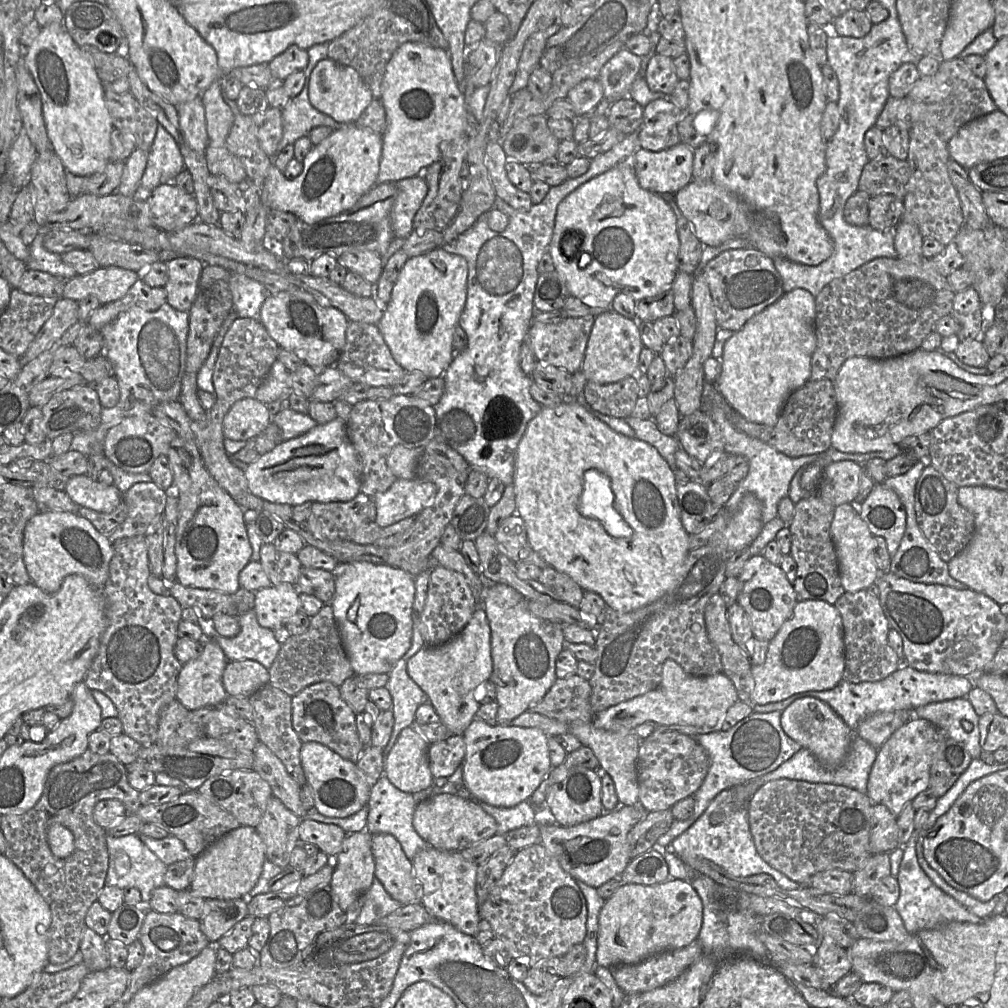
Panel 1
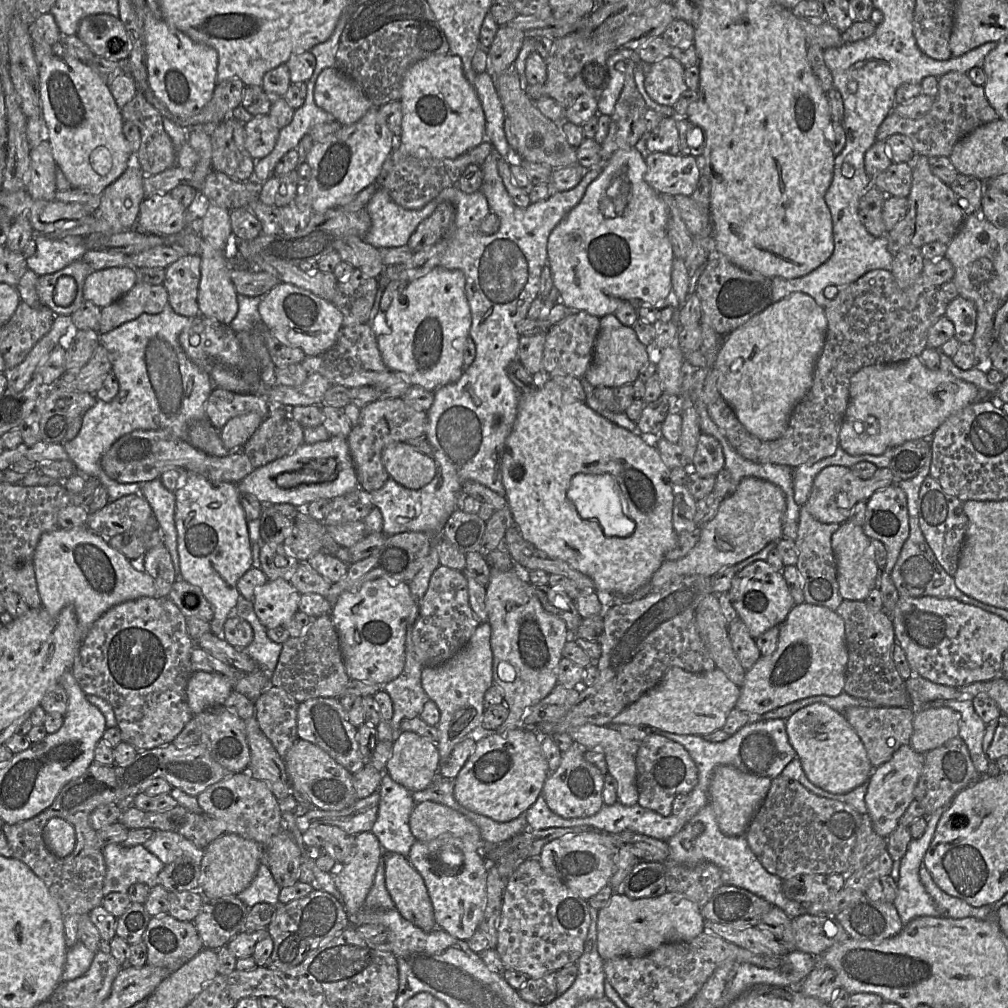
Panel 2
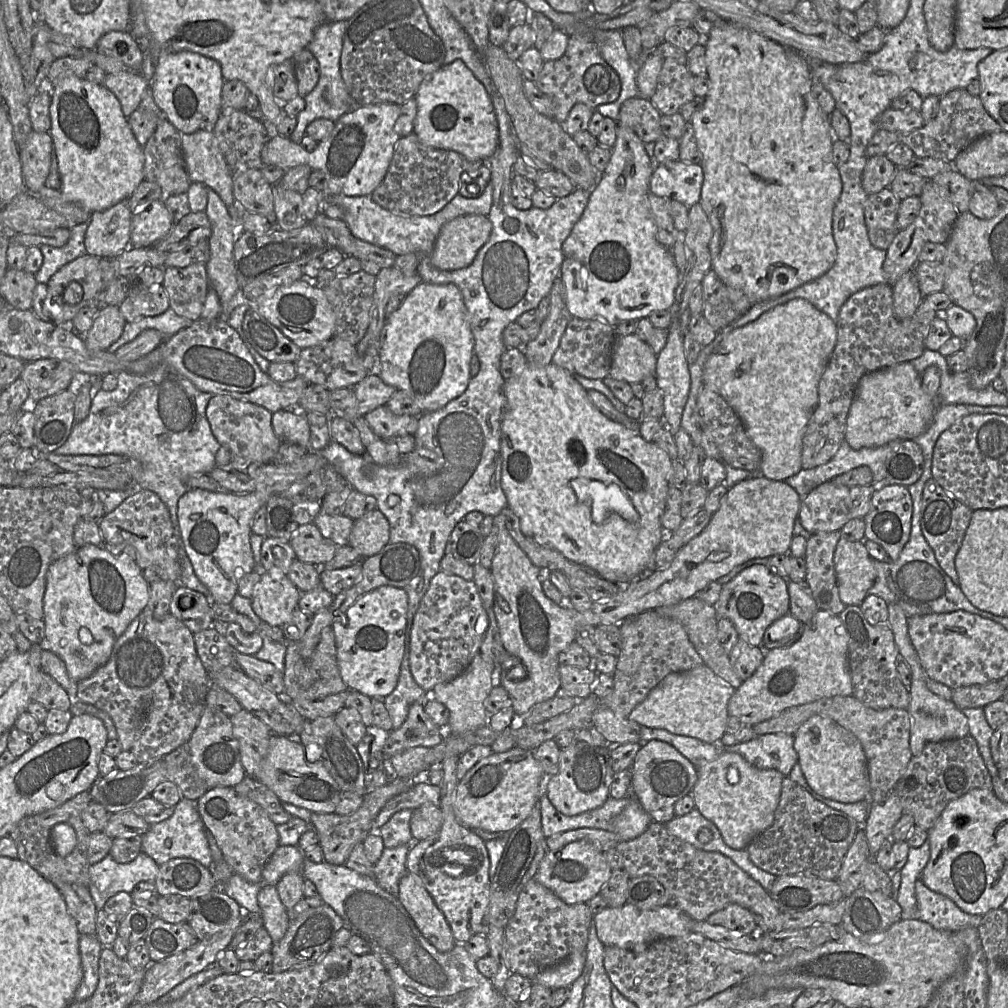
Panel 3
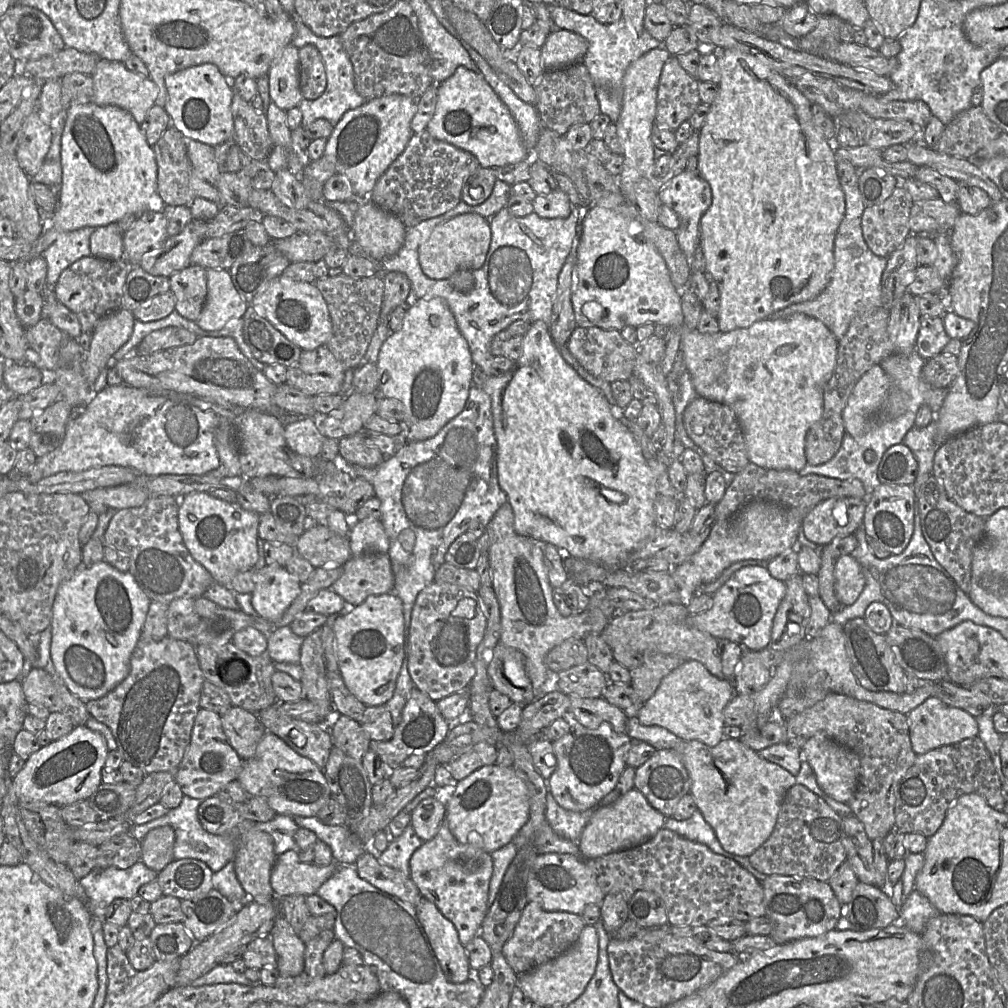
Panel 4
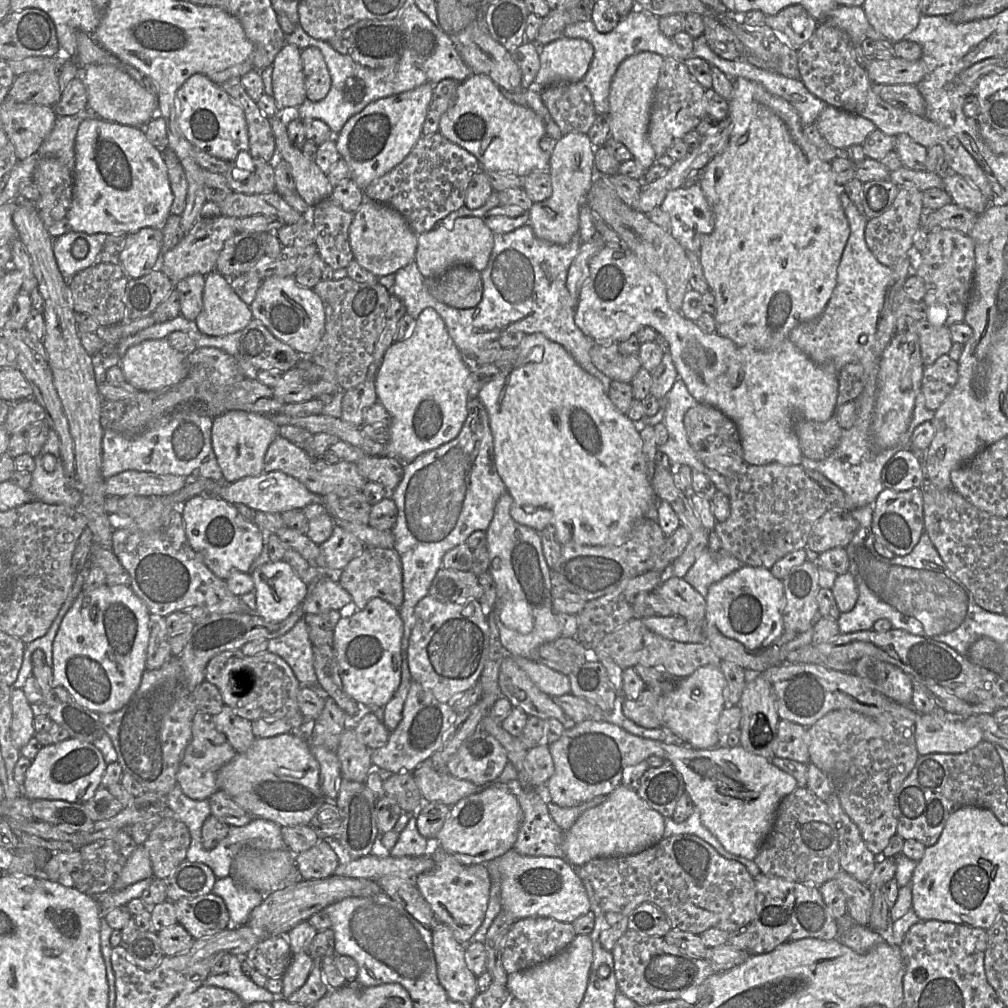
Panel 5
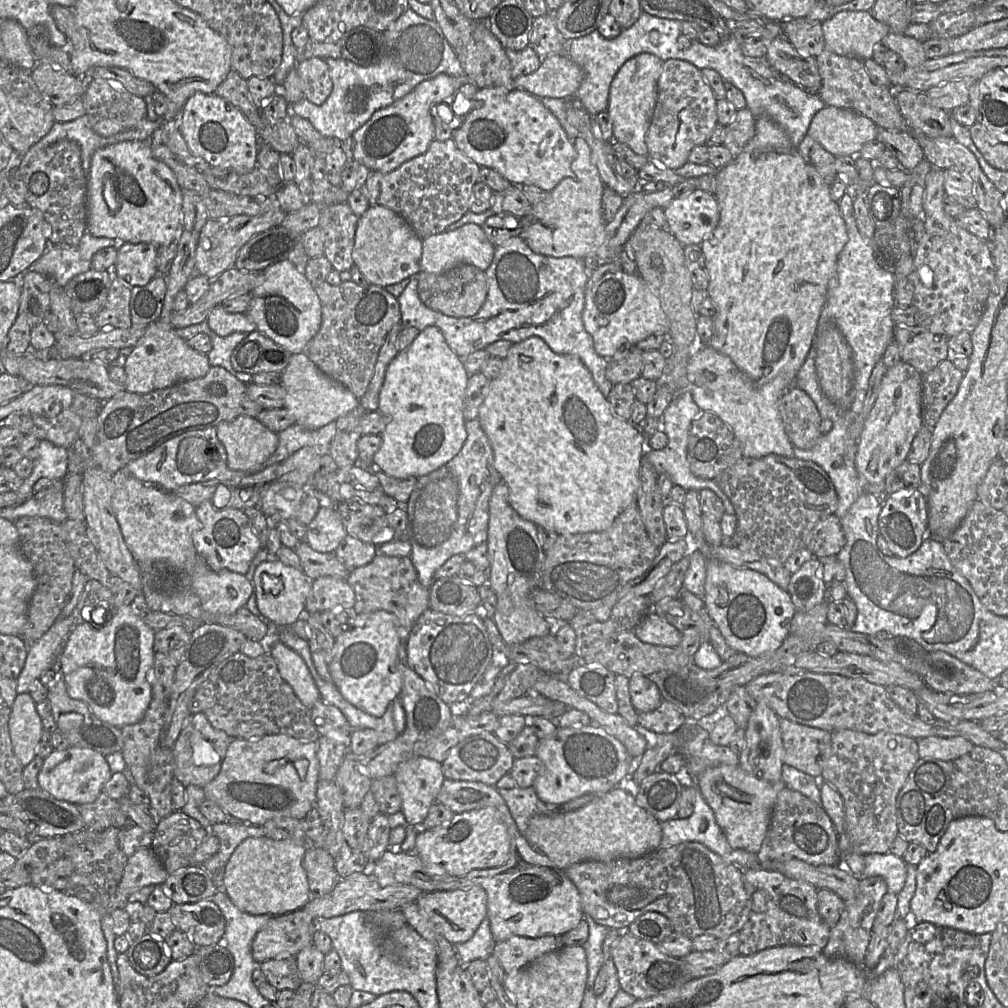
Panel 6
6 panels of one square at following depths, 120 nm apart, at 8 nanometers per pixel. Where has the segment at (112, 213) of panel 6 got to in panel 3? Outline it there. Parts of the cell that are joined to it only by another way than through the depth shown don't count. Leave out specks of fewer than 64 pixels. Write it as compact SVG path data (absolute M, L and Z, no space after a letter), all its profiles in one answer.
M73 75L52 84L50 134L64 196L84 204L91 212L106 210L129 198L145 179L145 156L118 98L103 84Z

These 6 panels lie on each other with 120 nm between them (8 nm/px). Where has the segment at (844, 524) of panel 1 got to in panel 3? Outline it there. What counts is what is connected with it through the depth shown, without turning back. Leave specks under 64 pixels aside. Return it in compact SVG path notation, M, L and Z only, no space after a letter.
M840 537L834 553L834 570L841 601L846 606L860 606L867 596L868 590L874 585L877 577L873 559L870 557L864 541L854 542L849 541L844 537Z

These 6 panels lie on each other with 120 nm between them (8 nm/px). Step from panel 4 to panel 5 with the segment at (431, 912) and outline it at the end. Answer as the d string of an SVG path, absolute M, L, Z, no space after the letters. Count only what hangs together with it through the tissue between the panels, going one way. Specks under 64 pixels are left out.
M438 922L431 929L437 976L449 998L471 1004L479 993L477 977L468 969L463 943L459 942L451 928Z

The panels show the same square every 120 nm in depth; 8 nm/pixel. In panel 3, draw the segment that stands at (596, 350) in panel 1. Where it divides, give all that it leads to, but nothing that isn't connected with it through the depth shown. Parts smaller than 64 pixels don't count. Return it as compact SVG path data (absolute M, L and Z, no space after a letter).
M635 333L617 335L609 377L629 384L641 383L645 378L656 375L657 356Z

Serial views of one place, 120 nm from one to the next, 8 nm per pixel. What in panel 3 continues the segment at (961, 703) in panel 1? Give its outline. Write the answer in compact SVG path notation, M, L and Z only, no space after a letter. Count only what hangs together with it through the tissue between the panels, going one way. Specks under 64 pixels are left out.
M965 708L961 710L968 719L969 735L977 742L979 752L991 776L998 775L998 768L993 761L990 739L994 730L988 724L983 708Z

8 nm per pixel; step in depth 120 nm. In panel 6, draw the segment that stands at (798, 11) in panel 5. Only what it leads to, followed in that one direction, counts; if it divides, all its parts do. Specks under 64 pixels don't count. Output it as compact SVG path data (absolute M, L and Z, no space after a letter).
M763 16L768 22L780 22L782 34L803 56L817 57L825 48L822 23L809 20L806 17L792 18L783 21L771 21Z

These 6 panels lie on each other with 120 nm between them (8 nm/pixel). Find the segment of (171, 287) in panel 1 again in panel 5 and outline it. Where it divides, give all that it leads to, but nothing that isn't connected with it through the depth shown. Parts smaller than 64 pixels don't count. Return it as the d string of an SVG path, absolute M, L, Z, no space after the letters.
M195 273L174 283L178 293L180 314L188 320L196 320L203 307L205 276Z

